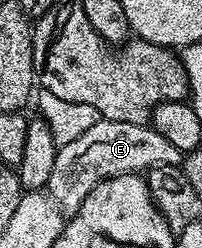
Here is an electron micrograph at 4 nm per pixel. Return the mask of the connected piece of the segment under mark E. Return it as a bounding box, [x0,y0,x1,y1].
[45,120,184,216]

